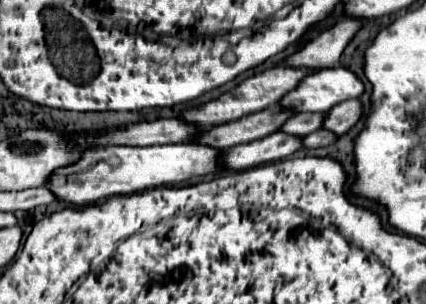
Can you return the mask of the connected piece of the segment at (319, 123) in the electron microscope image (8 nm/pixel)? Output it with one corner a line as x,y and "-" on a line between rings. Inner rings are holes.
295,113
295,117
291,117
291,121
287,121
281,127
281,131
305,137
321,127
323,127
323,113

